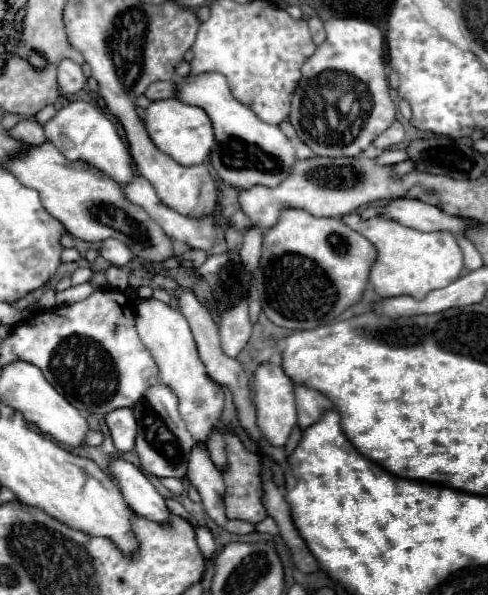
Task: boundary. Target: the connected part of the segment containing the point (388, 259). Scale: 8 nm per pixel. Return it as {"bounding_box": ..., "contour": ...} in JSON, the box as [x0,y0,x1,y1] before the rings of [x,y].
{"bounding_box":[342,212,464,298],"contour":[[[356,212],[342,218],[342,222],[352,230],[360,232],[376,246],[378,256],[370,270],[370,284],[374,292],[382,298],[390,296],[424,298],[428,292],[452,284],[462,274],[464,268],[462,250],[456,242],[456,236],[450,232],[420,232],[398,224],[396,220],[386,220],[386,216],[374,216],[370,220],[364,220]]]}

